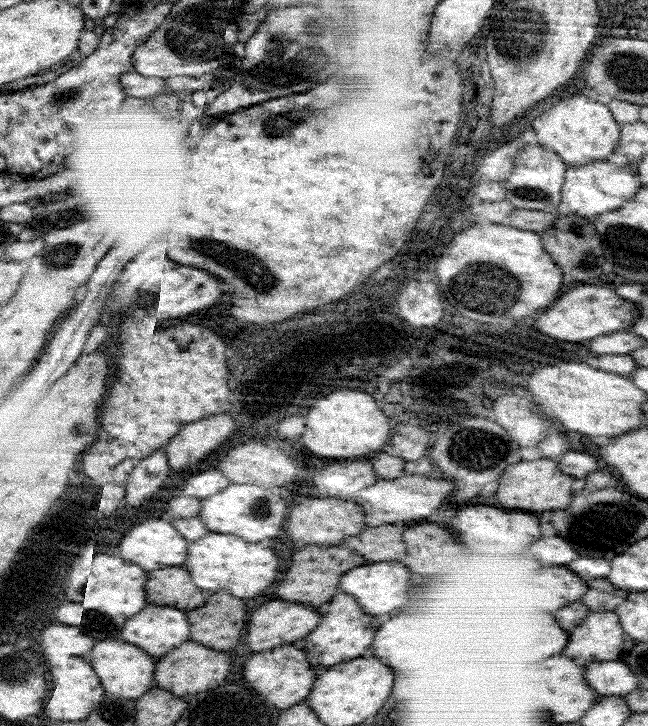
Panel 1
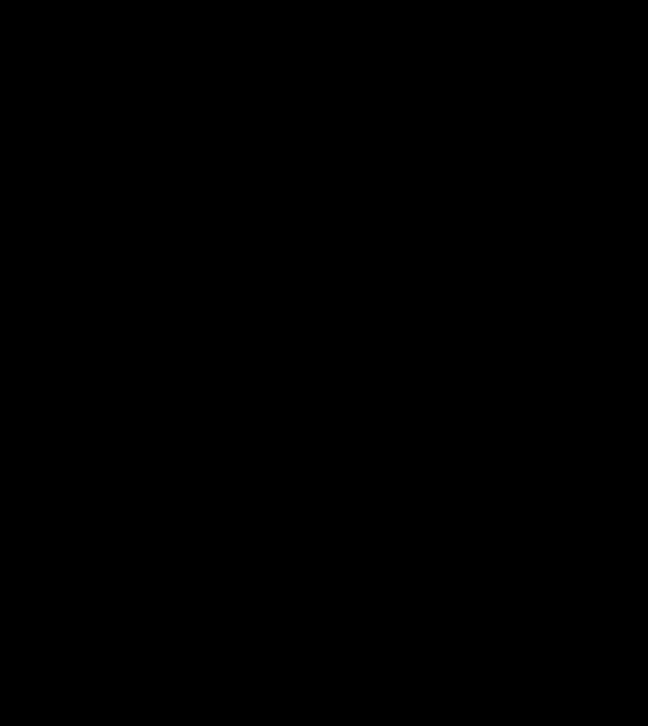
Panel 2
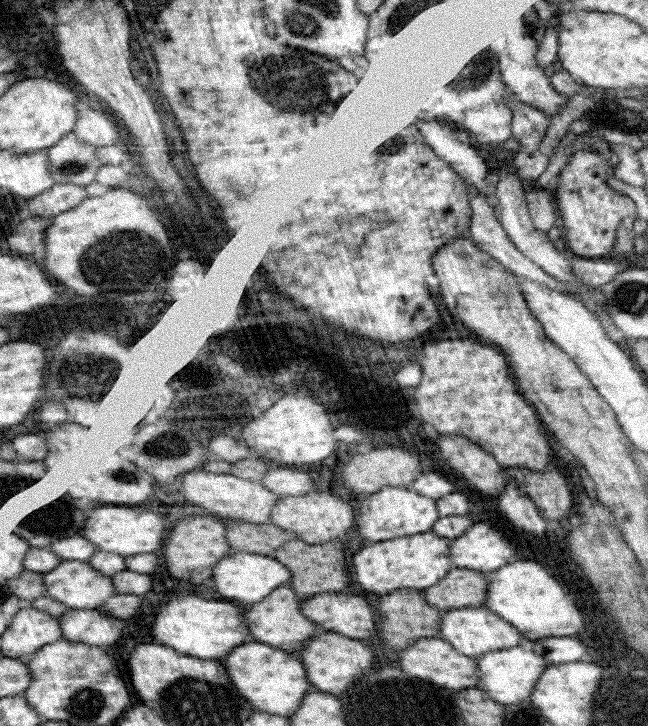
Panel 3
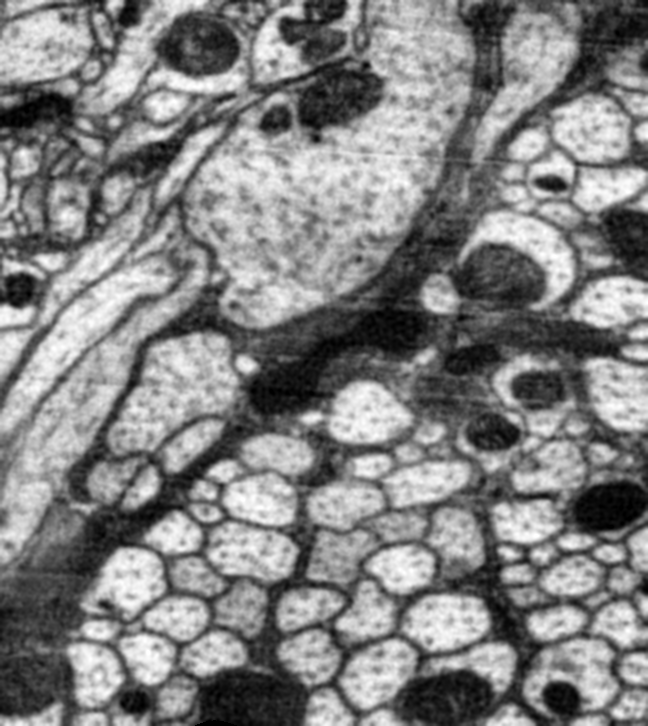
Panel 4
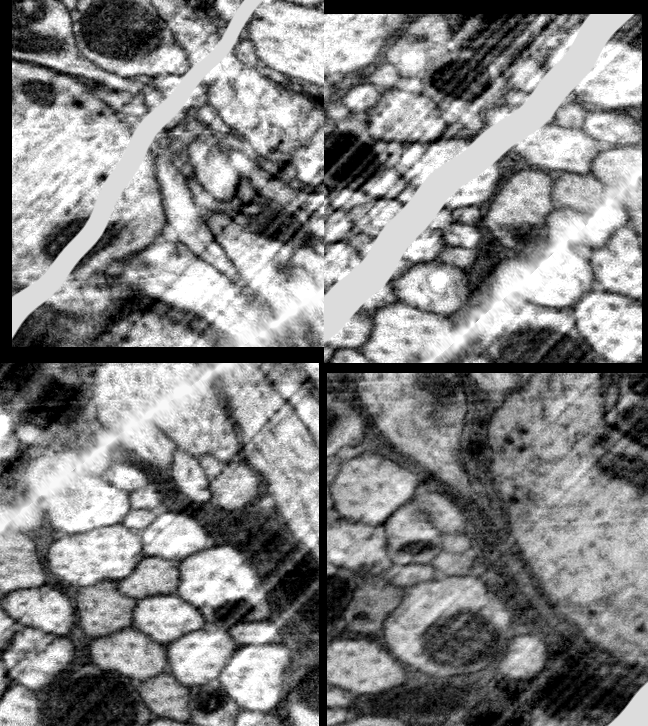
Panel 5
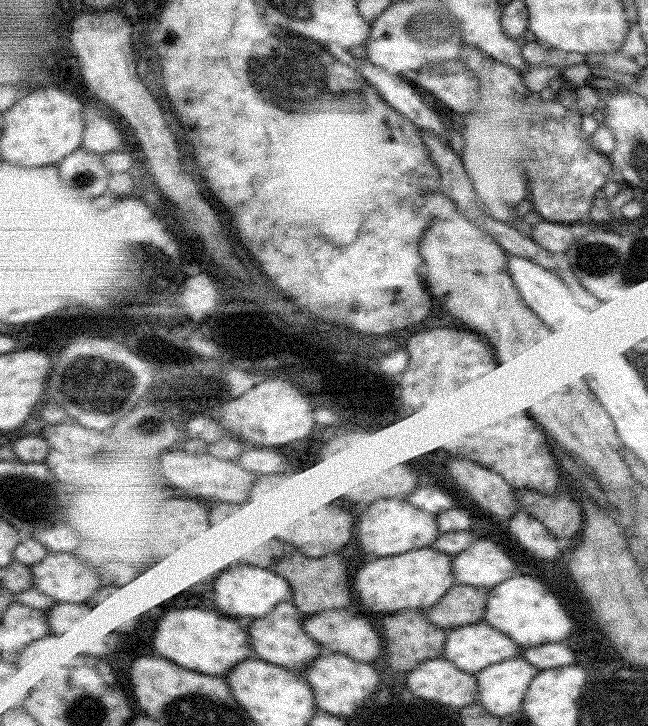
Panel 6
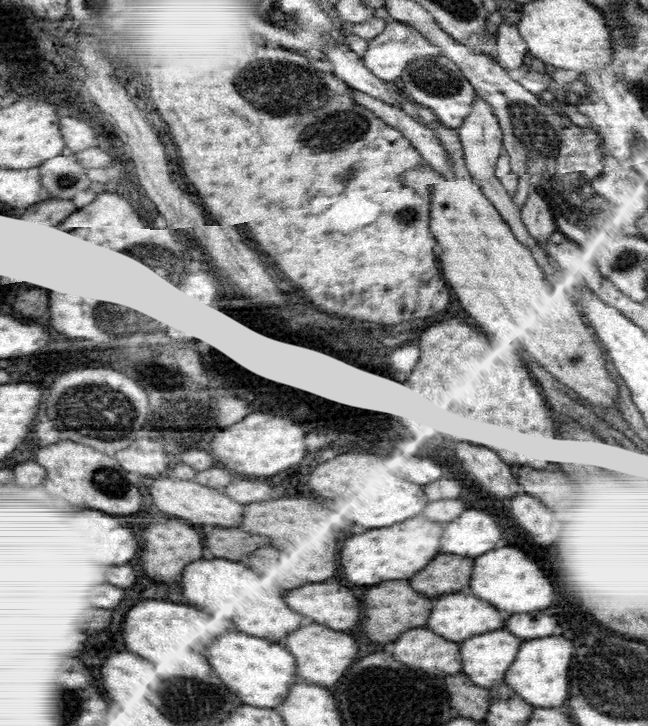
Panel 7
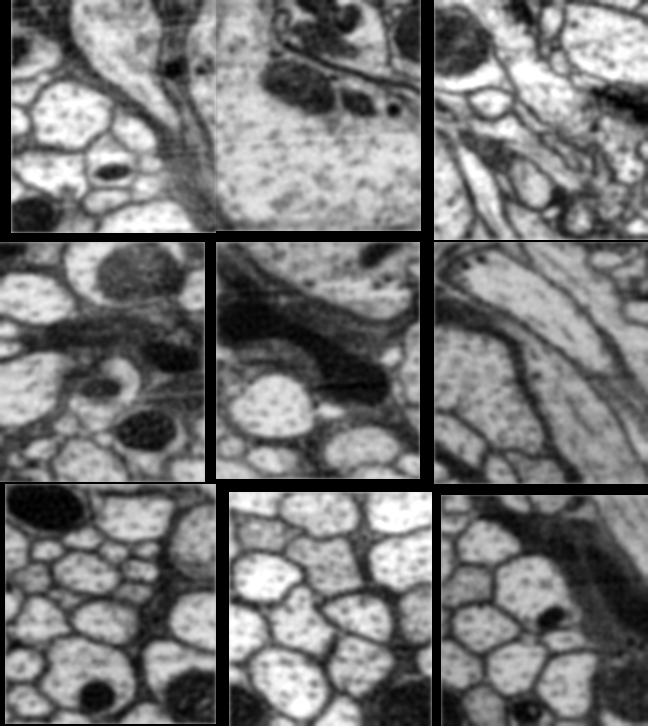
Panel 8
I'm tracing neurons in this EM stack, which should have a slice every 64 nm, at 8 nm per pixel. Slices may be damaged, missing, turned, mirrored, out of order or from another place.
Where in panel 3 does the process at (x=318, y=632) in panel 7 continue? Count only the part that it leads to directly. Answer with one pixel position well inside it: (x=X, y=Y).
(x=334, y=662)

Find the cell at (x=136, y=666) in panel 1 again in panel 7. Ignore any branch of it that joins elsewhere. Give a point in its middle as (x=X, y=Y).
(x=486, y=658)

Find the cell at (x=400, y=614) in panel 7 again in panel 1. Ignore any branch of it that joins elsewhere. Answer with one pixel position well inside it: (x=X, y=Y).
(x=218, y=625)

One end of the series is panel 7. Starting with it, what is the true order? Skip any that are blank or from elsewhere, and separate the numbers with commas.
7, 6, 3, 4, 8, 5, 1

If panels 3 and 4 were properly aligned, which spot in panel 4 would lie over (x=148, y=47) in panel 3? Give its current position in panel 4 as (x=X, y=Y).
(x=486, y=60)

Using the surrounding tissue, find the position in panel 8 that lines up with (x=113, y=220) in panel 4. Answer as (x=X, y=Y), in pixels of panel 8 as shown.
(x=535, y=218)

